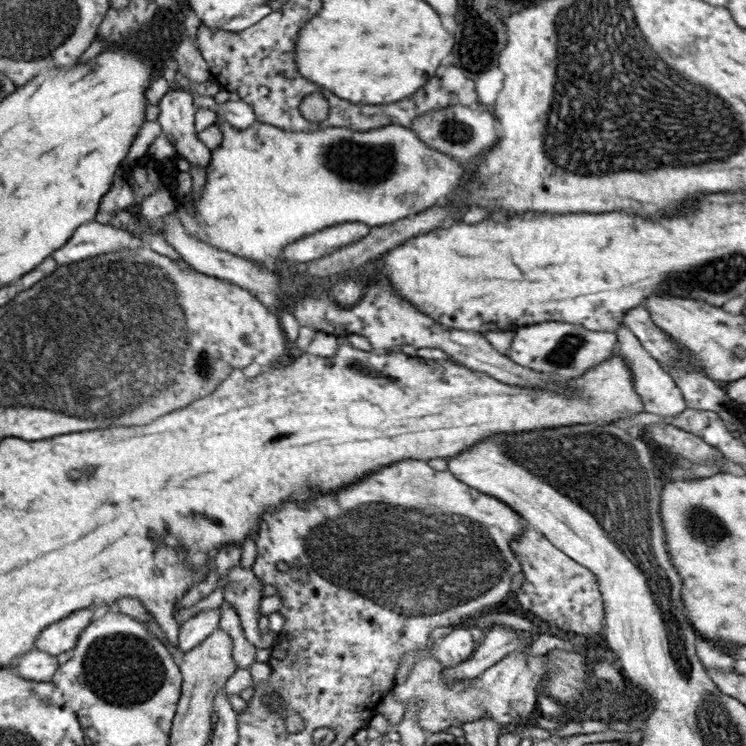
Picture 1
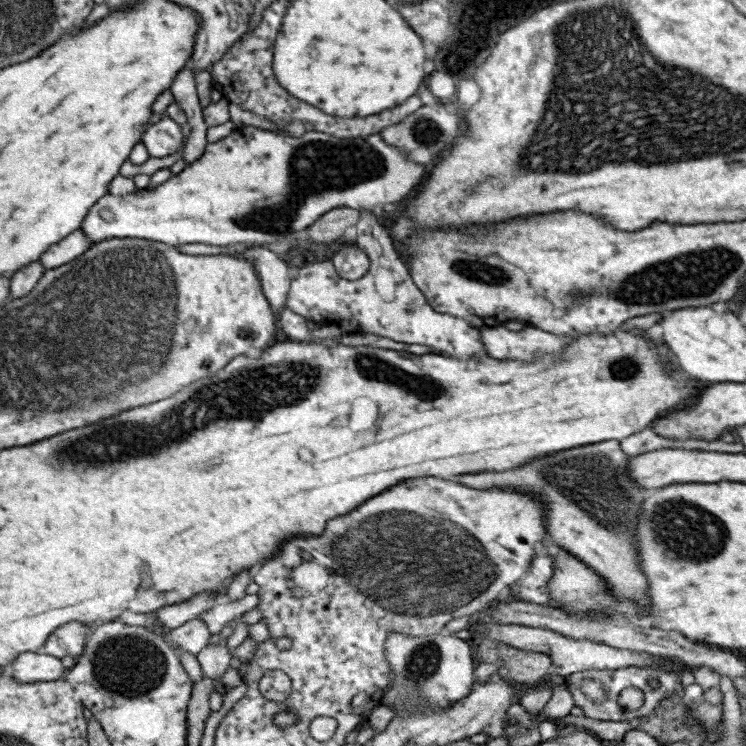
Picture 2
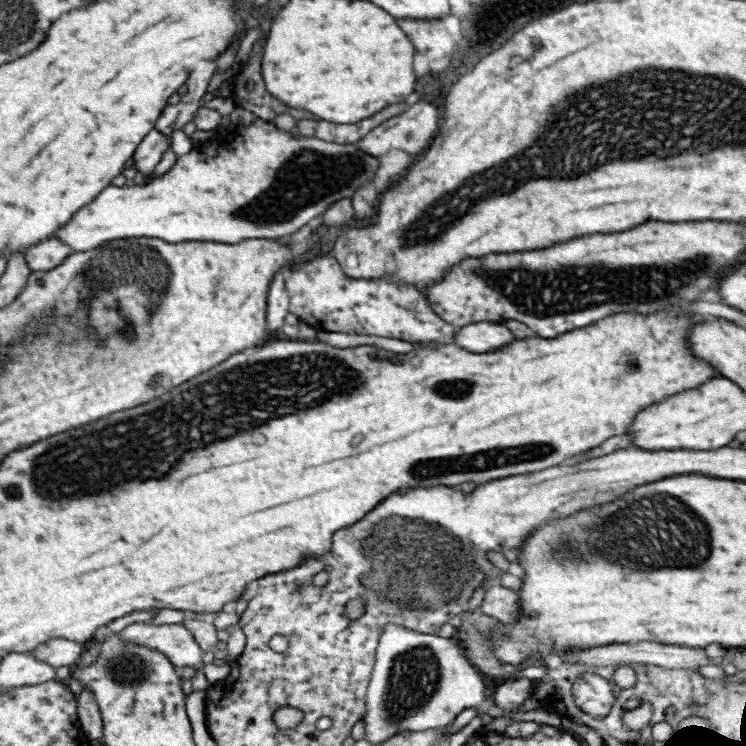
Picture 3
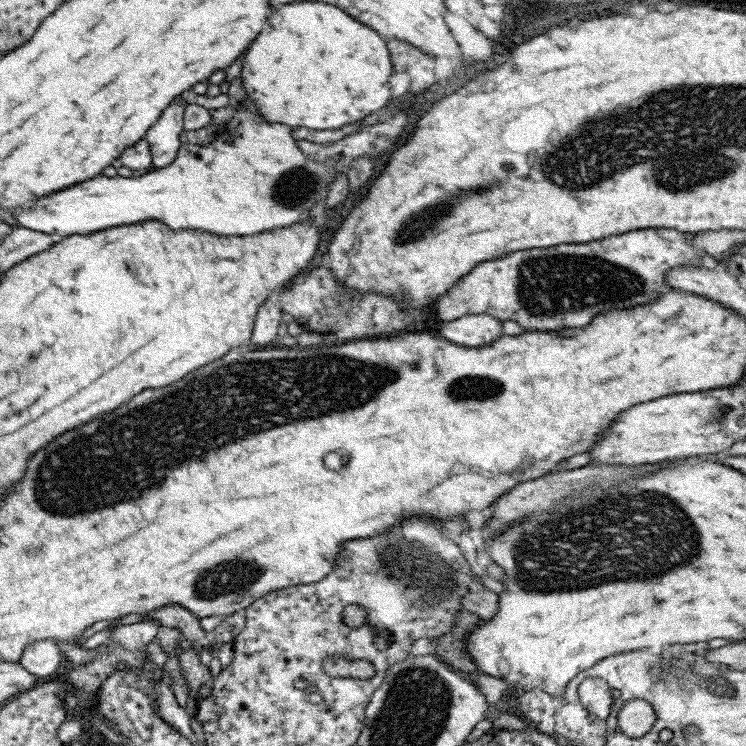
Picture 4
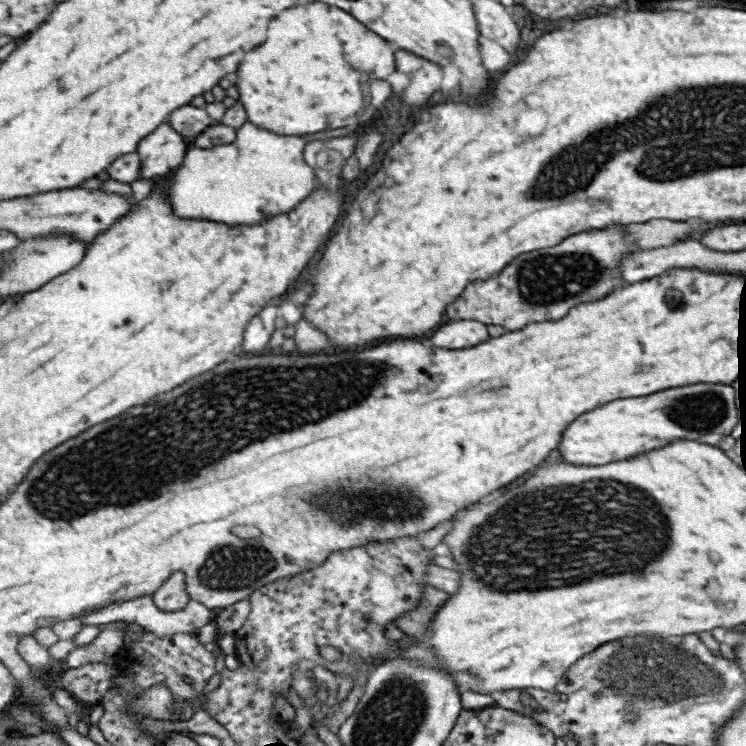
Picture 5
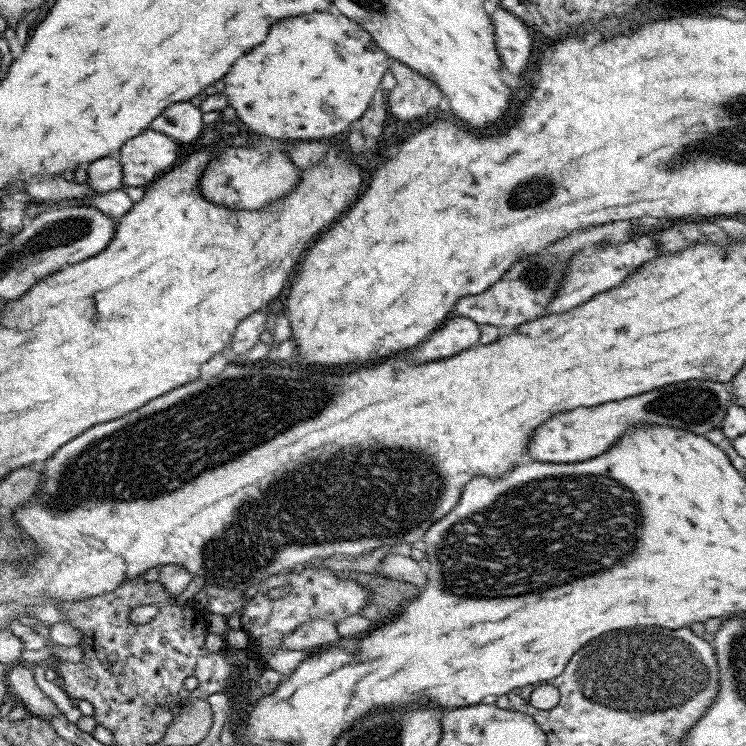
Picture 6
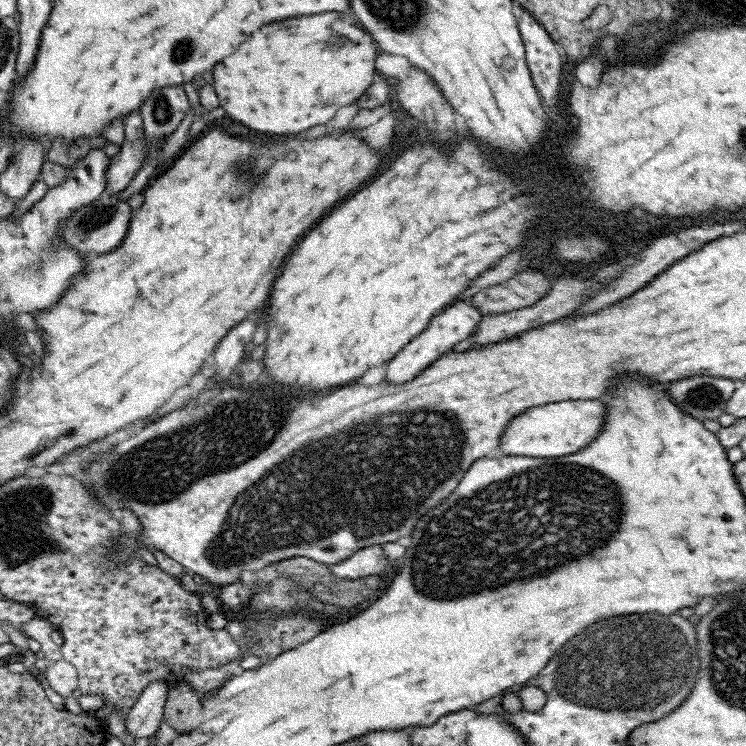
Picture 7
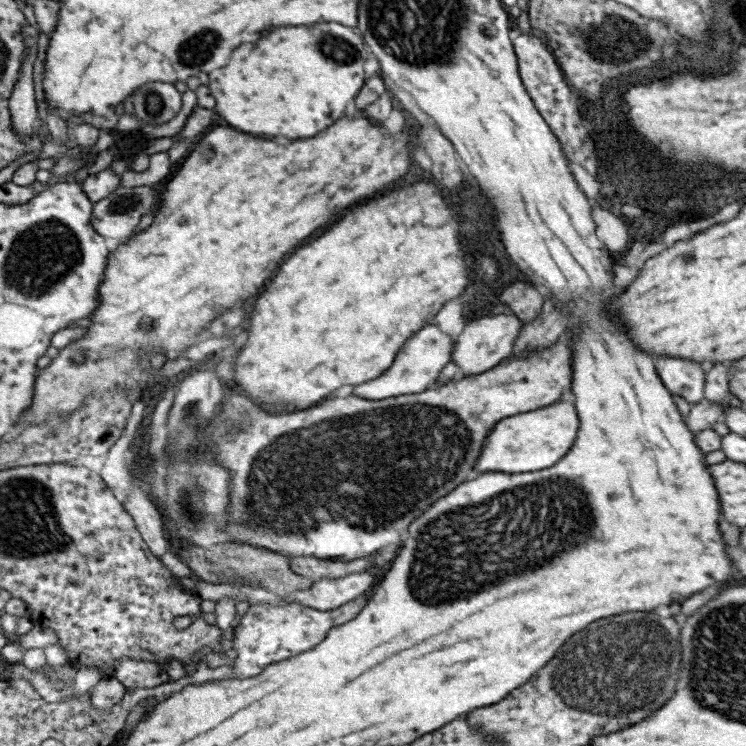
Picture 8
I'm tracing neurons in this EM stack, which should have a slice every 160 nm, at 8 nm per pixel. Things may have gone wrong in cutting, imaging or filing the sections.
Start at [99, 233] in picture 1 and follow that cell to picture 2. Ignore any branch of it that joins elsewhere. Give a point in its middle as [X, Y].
[74, 245]

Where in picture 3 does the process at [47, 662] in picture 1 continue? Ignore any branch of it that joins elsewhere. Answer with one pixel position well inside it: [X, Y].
[18, 670]

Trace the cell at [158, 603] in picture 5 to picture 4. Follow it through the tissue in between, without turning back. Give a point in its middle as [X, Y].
[170, 616]

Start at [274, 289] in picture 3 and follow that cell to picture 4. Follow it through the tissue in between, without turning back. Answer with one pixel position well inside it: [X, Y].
[265, 329]

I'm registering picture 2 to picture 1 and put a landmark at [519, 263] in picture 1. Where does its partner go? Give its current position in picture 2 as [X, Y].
[513, 257]

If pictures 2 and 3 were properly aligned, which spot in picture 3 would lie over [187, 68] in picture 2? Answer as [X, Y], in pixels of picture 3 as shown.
[187, 68]

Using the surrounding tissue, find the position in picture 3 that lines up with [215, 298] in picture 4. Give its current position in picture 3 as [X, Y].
[217, 300]

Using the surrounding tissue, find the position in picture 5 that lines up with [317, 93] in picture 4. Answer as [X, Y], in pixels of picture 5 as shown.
[326, 91]

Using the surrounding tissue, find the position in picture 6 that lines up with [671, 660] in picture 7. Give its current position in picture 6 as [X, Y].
[673, 667]

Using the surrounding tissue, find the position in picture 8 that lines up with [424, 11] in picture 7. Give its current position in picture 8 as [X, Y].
[415, 24]

